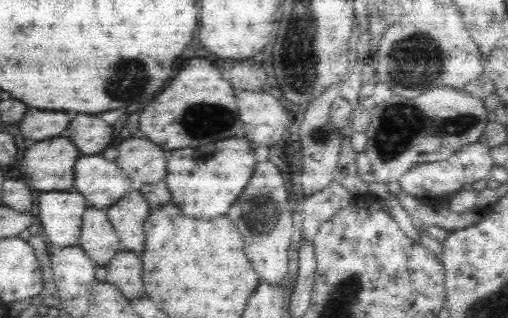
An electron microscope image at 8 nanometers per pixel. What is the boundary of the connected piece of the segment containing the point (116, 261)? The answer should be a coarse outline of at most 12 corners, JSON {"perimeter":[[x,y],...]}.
{"perimeter":[[123,249],[106,281],[134,299],[142,295],[140,254]]}

